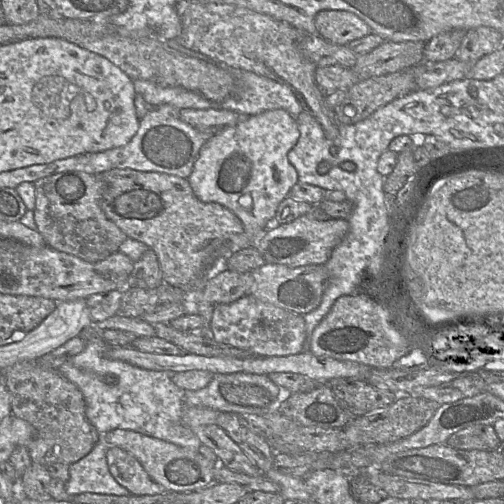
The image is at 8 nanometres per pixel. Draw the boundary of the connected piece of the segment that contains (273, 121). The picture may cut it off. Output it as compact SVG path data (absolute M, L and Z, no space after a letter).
M283 109L243 116L236 125L212 133L202 146L188 178L194 194L202 202L219 203L231 210L243 223L244 232L250 236L251 243L256 244L258 235L274 223L281 201L288 197L290 189L299 181L298 173L288 159L288 153L299 136L296 119Z

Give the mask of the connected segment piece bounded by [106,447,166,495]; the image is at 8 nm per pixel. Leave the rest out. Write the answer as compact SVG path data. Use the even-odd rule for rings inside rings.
M109 447L106 459L110 474L131 495L155 495L166 492L162 485L151 479L131 453L119 447Z

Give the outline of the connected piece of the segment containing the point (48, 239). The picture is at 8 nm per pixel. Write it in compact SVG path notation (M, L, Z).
M66 171L41 178L34 183L34 218L46 245L96 264L119 251L126 234L103 212L100 201L104 182L99 175Z

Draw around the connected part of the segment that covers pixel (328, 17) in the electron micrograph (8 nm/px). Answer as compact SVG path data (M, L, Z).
M342 10L318 12L315 26L318 36L336 45L347 45L373 33L370 26L357 15Z

